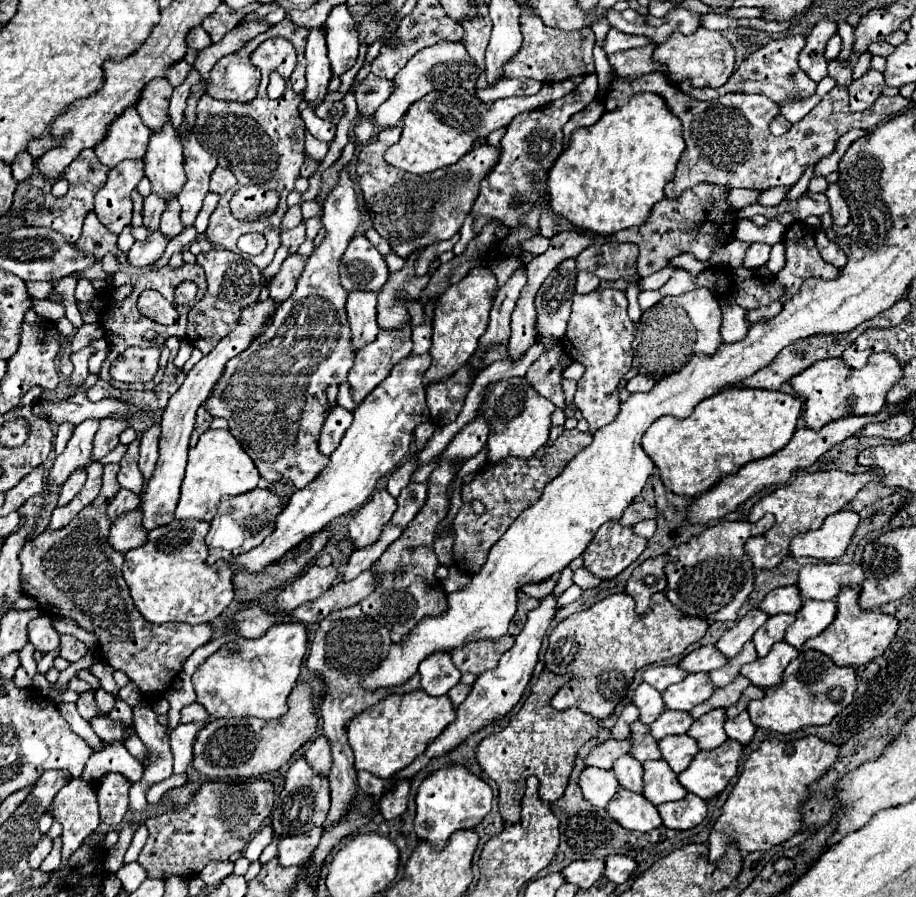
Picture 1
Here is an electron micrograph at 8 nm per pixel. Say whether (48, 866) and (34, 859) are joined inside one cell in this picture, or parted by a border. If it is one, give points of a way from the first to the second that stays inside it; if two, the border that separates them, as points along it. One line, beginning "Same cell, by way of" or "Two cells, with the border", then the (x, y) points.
Two cells, with the border (39, 869), (42, 862), (47, 858), (47, 856), (52, 850), (53, 839)

